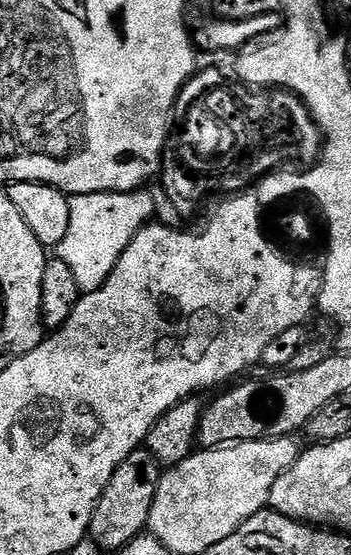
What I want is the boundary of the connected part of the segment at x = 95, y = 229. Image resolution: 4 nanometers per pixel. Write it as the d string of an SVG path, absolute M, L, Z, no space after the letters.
M146 189L101 192L100 194L76 194L70 199L70 203L69 232L65 232L65 240L61 240L61 244L57 247L57 256L61 260L65 260L65 264L69 264L73 276L77 279L80 291L99 290L107 283L107 278L114 272L125 248L129 248L129 244L135 239L137 232L155 218L153 196Z

